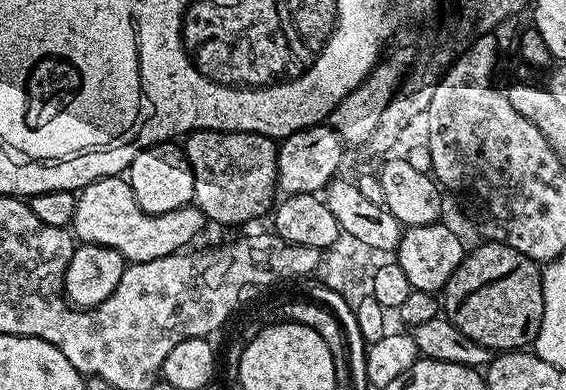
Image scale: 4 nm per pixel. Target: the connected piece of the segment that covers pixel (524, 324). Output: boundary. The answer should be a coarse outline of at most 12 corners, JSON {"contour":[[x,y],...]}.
{"contour":[[508,244],[464,255],[441,308],[492,353],[534,345],[540,265]]}

